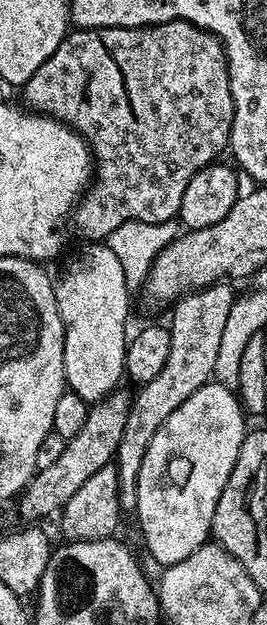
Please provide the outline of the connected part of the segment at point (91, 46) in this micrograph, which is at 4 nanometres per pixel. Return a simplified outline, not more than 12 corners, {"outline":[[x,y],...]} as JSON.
{"outline":[[73,29],[22,87],[92,152],[84,240],[162,224],[230,146],[224,46]]}

